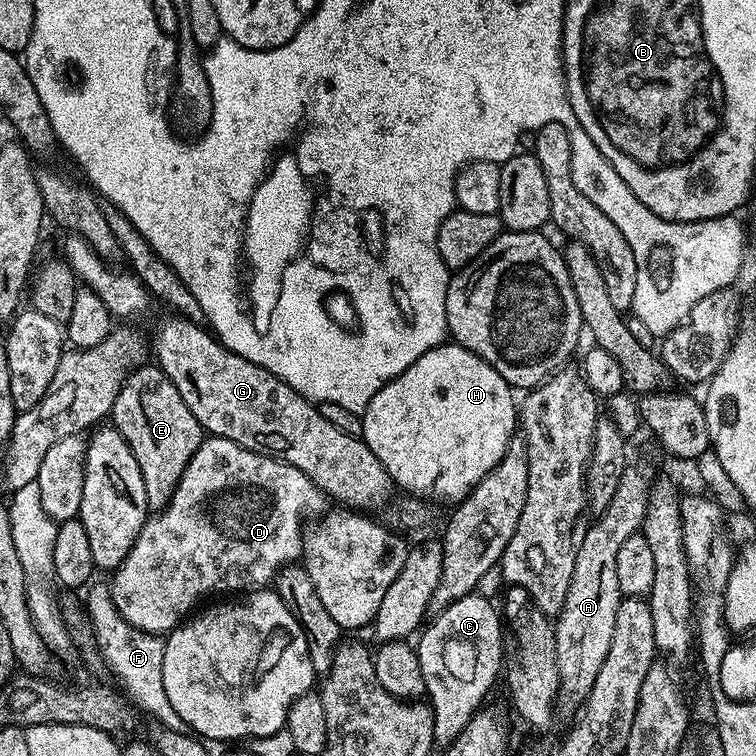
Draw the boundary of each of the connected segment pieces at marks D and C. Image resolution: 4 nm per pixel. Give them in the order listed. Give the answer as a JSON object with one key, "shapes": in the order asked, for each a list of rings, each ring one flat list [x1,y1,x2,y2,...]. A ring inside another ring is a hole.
{"shapes":[[[208,436,190,458,168,505,149,515,134,546,111,573,110,587,118,614,138,630,167,634,212,591,271,585,281,568,301,559,304,537,300,519,307,512,323,513,324,503,324,493,302,470,273,456,246,450,225,436]],[[480,595,463,596,446,606,446,610,435,613,431,617,432,625,430,620,419,633,420,641,414,644,424,679,424,690,436,718,436,744,440,746,451,745,468,725,470,718,481,711,492,683,496,676,498,680,502,672,502,616,498,608,496,612,495,606]]]}

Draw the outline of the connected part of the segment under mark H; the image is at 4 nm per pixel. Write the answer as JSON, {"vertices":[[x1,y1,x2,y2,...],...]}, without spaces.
{"vertices":[[445,342,430,349,426,354,422,354,422,358,415,360,406,371,393,378,386,386,382,386,382,390,378,390,378,394,374,394,374,398,370,398,368,408,362,414,364,422,362,438,366,442,366,446,370,446,370,450,374,450,374,458,378,458,378,462,382,462,382,466,388,471,388,476,397,489,405,488,408,494,416,498,433,496,436,500,459,502,471,494,472,487,478,482,482,482,482,478,486,478,486,474,490,474,490,470,494,470,494,466,498,466,498,462,506,454,508,444,514,439,514,433,518,428,518,400,512,395,514,395,512,385,507,384,502,378,502,374,498,374,498,370,494,370,494,366,490,366,488,361,482,359,478,354,466,350,458,343]]}

